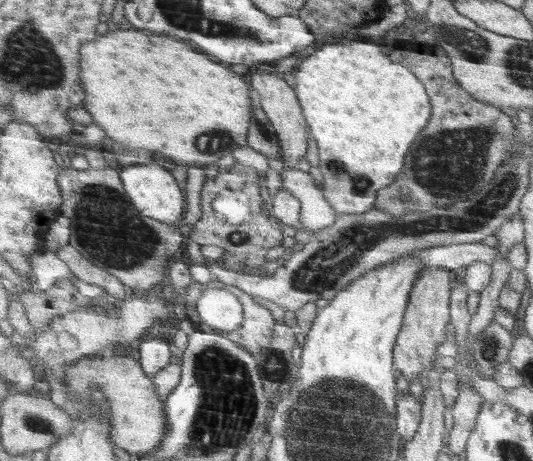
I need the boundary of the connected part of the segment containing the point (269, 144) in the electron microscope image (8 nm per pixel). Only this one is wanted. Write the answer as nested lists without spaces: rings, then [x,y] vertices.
[[[259,104],[251,107],[251,114],[247,145],[266,157],[281,159],[281,149],[276,132]]]

